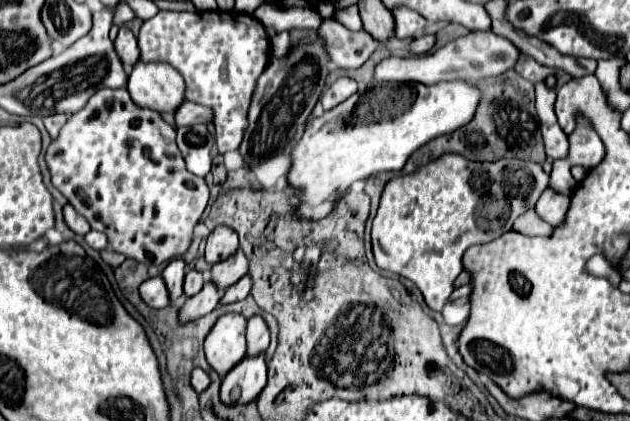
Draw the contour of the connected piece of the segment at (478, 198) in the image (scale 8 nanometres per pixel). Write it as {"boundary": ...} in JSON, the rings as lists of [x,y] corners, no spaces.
{"boundary":[[[443,155],[419,171],[395,177],[385,185],[379,211],[373,219],[373,255],[379,269],[391,271],[413,281],[425,297],[425,303],[433,311],[443,311],[451,293],[455,291],[455,279],[463,271],[463,253],[471,245],[489,243],[497,239],[503,229],[511,231],[513,223],[527,209],[533,209],[541,193],[549,187],[549,175],[541,165],[521,159],[499,159],[495,163],[473,163],[459,155]]]}

